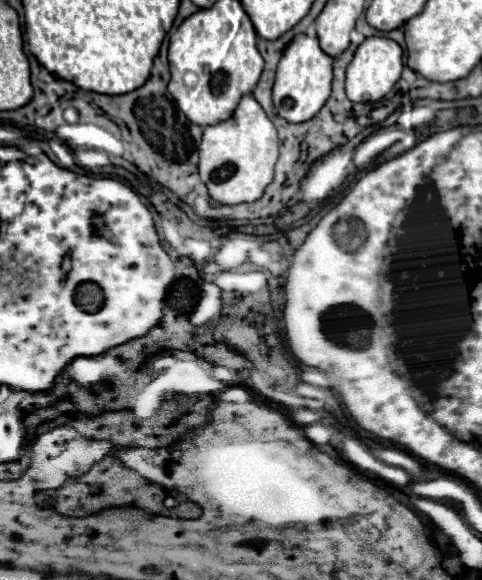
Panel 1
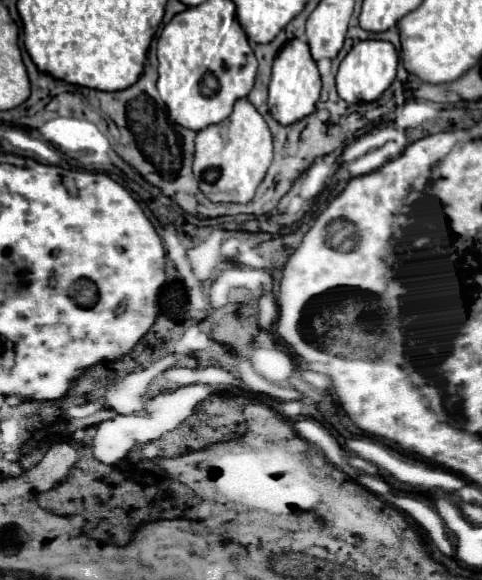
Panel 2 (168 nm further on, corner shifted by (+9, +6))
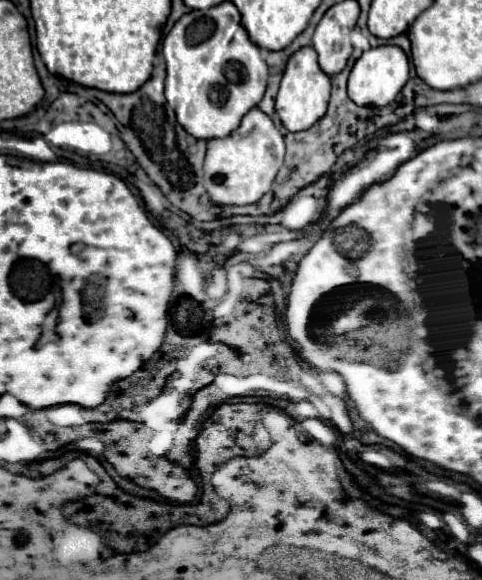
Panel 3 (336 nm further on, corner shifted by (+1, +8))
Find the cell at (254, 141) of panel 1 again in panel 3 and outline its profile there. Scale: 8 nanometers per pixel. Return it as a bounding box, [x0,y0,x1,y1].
[205,107,285,205]

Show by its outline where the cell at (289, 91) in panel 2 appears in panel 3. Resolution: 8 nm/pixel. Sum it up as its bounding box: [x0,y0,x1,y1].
[275,47,331,131]

